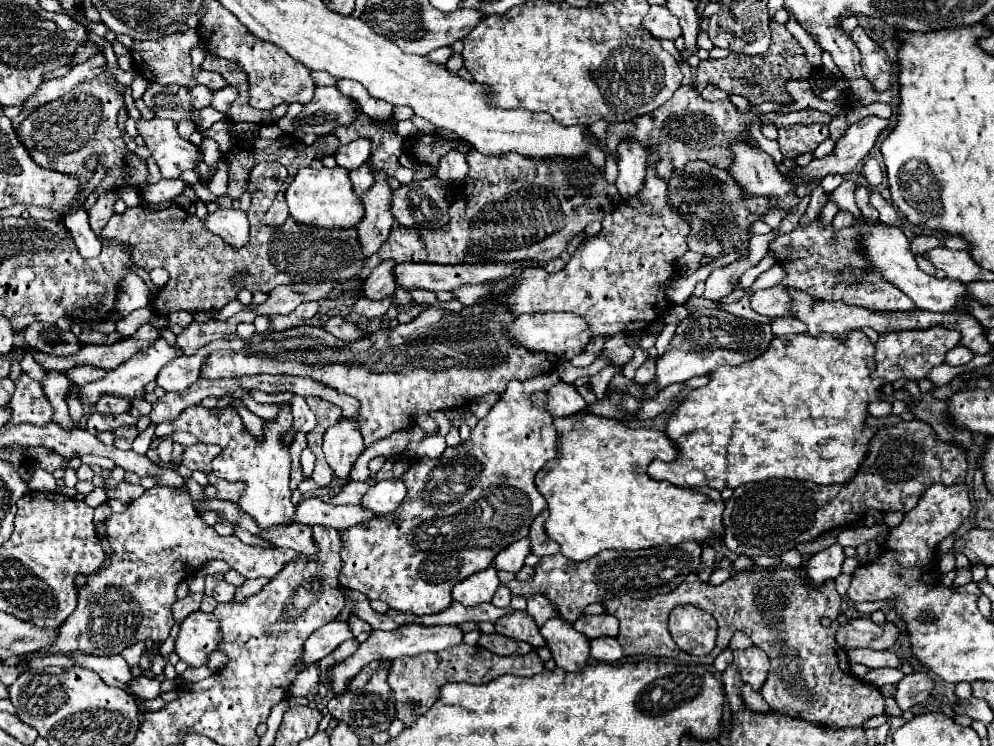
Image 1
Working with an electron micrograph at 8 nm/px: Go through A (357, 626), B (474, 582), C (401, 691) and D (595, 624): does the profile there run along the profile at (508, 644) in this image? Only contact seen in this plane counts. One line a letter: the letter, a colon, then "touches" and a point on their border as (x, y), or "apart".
A: apart
B: apart
C: touches (495, 653)
D: apart

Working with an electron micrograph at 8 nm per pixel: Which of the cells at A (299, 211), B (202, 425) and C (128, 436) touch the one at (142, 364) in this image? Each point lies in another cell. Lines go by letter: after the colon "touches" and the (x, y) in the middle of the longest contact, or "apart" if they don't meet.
A: apart
B: apart
C: apart

